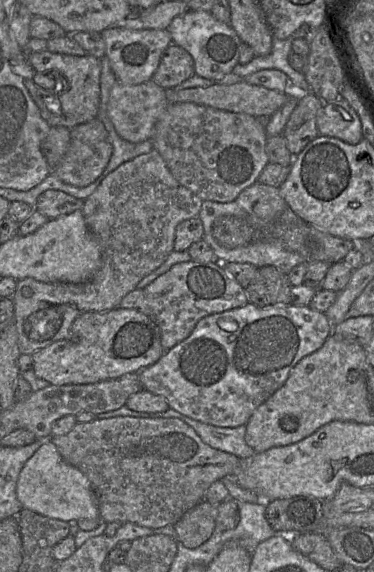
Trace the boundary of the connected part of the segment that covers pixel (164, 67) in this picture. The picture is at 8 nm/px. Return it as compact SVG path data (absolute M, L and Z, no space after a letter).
M171 43L162 53L152 81L164 89L174 88L195 74L192 56L182 47Z

